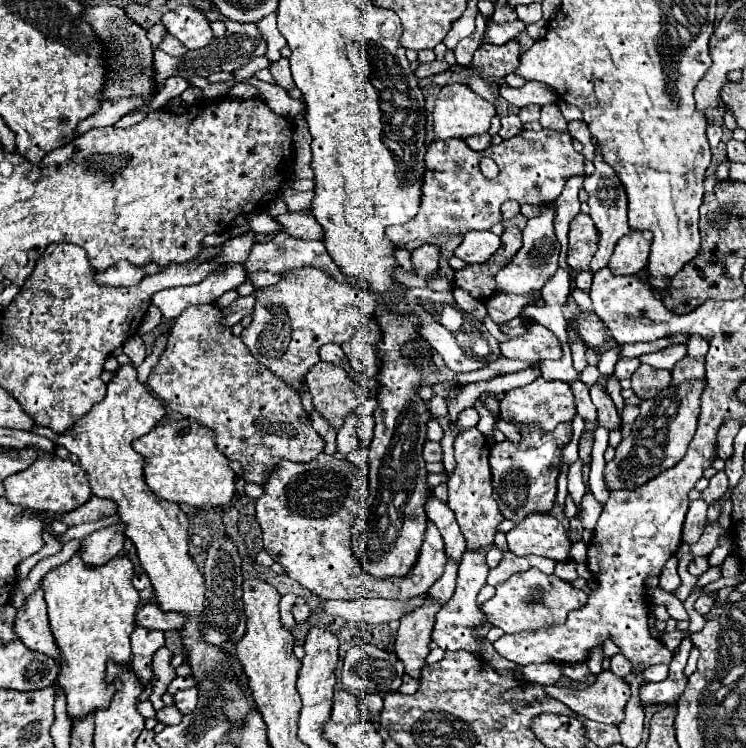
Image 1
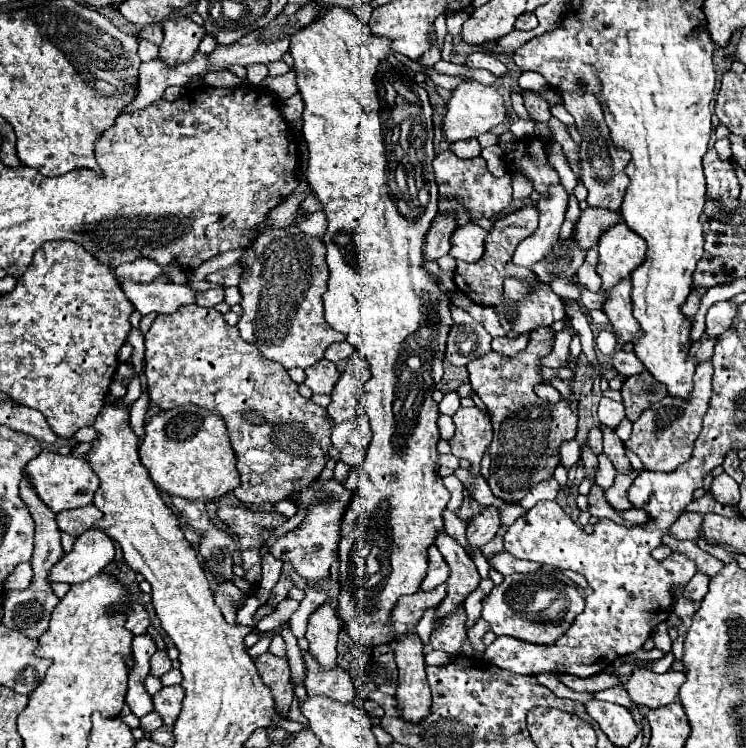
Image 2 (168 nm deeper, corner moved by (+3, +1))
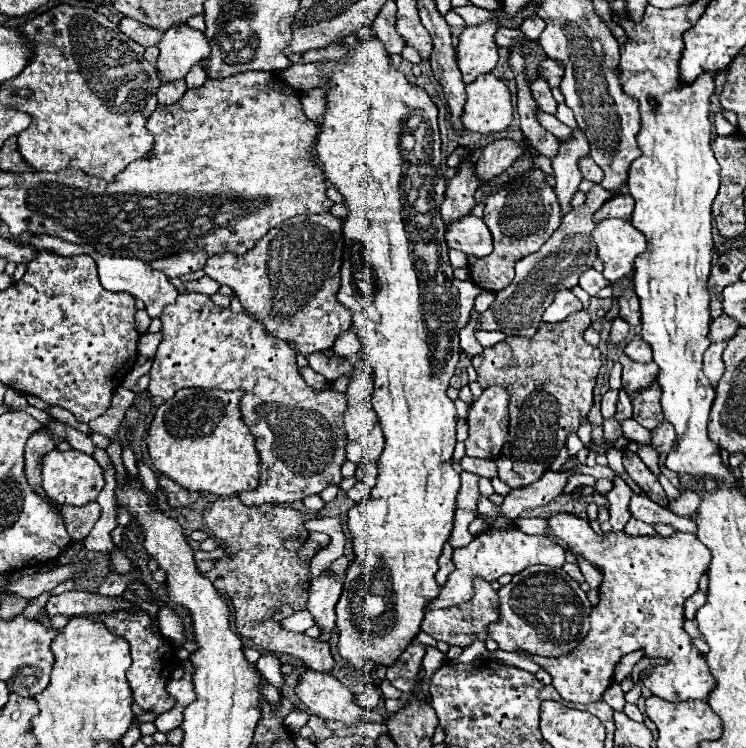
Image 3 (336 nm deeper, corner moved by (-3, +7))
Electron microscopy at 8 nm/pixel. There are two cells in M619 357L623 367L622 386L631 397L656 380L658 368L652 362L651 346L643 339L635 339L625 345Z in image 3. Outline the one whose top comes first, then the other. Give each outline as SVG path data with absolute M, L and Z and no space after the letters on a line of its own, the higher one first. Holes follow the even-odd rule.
M635 339L630 341L625 345L622 350L624 356L629 357L633 361L638 361L639 363L650 363L652 362L652 350L651 346L647 344L643 339Z
M624 354L620 356L618 360L623 367L622 386L630 397L656 380L658 368L656 368L655 362L639 363Z

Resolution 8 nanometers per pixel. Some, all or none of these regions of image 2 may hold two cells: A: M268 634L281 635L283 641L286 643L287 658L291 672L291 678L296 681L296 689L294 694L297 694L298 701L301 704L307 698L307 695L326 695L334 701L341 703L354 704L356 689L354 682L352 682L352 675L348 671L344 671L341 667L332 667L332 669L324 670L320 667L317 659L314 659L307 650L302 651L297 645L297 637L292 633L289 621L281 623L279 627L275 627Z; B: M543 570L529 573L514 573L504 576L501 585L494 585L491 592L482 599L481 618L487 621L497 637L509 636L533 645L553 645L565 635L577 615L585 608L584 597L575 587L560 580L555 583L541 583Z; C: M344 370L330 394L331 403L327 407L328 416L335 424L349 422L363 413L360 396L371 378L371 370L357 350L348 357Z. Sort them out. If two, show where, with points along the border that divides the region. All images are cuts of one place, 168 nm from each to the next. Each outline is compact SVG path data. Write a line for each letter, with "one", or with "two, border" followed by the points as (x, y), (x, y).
A: two, border (302, 651), (301, 655), (304, 663), (303, 683), (308, 694)
B: one
C: one

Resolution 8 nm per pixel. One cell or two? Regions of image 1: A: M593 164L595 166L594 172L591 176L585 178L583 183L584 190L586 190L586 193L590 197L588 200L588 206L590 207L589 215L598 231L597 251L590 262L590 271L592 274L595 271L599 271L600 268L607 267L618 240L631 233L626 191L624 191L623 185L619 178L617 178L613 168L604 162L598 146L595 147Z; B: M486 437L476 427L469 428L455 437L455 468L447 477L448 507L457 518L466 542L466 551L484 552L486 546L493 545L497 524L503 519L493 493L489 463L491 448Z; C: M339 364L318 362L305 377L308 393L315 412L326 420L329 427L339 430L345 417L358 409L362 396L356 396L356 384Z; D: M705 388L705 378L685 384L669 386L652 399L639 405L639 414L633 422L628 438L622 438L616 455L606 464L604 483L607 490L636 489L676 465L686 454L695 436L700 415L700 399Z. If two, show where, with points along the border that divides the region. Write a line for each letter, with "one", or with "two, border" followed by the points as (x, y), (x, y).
A: one
B: one
C: one
D: one

